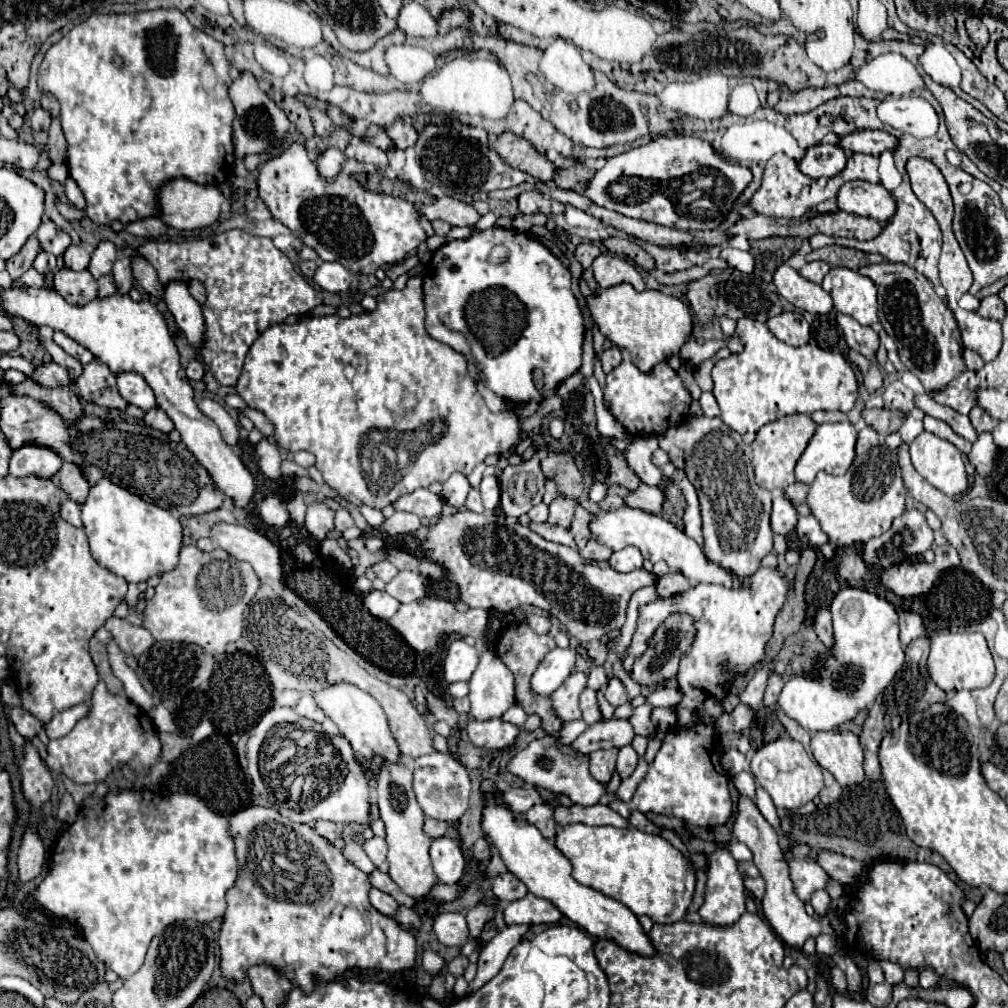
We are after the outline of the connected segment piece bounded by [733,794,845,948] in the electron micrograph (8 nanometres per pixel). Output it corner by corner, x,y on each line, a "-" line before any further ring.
739,794
737,800
737,816
735,816
735,824
733,824
733,834
739,842
743,842
751,852
753,852
753,862
759,868
765,884
767,884
767,892
765,898
761,900
761,912
767,918
767,922
771,924
771,928
775,930
775,934
793,948
801,948
805,944
807,938
811,936
819,936
819,934
830,934
841,937
845,931
844,925
839,919
831,914
817,920
807,916
805,904
795,896
793,892
793,882
789,878
789,868
787,862
783,860
783,850
779,844
779,836
775,832
775,828
771,828
767,824
767,820
761,816
759,808
755,806
755,802
743,794

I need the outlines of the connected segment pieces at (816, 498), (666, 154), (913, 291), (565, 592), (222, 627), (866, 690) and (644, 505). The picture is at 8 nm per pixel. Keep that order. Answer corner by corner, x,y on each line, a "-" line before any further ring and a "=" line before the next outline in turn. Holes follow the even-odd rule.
879,444
879,448
857,456
843,476
819,472
811,484
807,504
833,546
851,546
881,536
891,528
891,522
905,512
905,496
907,488
899,472
897,456
885,444
=
683,134
659,136
645,146
639,146
639,148
633,148
633,150
627,150
623,154
609,158
605,168
601,168
593,176
593,180
589,182
585,196
589,196
597,206
603,206
607,210
615,210
615,212
629,216
629,218
641,218
641,220
663,224
663,226
677,228
677,230
705,230
705,228
715,230
721,224
721,222
717,222
717,216
709,218
709,216
691,214
689,202
679,202
679,198
675,198
677,194
673,194
673,184
679,184
679,180
683,176
687,176
703,166
715,168
731,180
730,193
723,198
722,206
723,214
727,214
732,209
734,201
753,180
751,170
741,164
727,162
707,140
701,140
695,136
683,136
-
613,182
625,182
635,192
631,192
631,196
627,196
625,200
615,200
609,192
609,186
=
869,264
857,270
879,288
879,322
897,340
901,362
921,380
927,392
943,392
965,370
957,322
947,304
935,294
933,284
907,264
=
469,510
443,516
439,522
429,526
429,536
423,542
425,556
437,564
443,564
447,570
447,578
459,586
459,598
469,608
483,608
483,610
499,610
499,612
511,612
517,606
537,606
541,610
547,610
553,614
579,642
591,642
599,640
611,632
619,632
625,624
627,616
627,604
635,590
651,586
659,580
657,574
647,572
643,568
621,574
615,572
607,562
587,562
579,556
577,550
553,544
531,532
527,526
513,526
511,530
505,526
503,516
493,514
475,514
=
183,546
179,564
161,576
155,596
145,602
143,626
159,642
189,642
221,656
229,642
237,642
243,632
245,608
259,588
251,564
235,560
221,548
205,554
197,546
=
843,588
831,602
831,614
833,614
833,634
835,634
833,646
827,650
825,656
819,656
815,660
811,672
791,676
785,682
783,692
779,696
779,706
783,708
783,712
789,718
797,720
809,732
829,732
853,720
861,710
869,708
877,700
877,696
891,684
893,676
903,666
903,646
899,642
897,612
891,602
867,590
=
641,484
639,490
631,492
625,502
631,508
639,508
639,510
651,512
651,514
661,514
661,508
663,508
663,502
665,502
665,494
659,488
651,488
647,484

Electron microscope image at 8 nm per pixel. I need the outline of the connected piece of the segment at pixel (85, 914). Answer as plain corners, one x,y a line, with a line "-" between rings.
121,790
115,796
109,792
103,798
95,798
89,794
81,802
81,810
77,814
77,820
59,838
57,848
55,848
55,856
53,856
53,866
51,866
49,874
45,876
45,880
37,886
35,898
47,912
75,920
81,926
85,940
91,944
91,948
95,950
99,960
107,968
111,968
115,974
127,978
143,966
149,942
157,934
161,934
169,924
173,924
177,920
189,920
189,918
199,920
199,922
211,922
211,920
223,916
223,912
227,910
225,896
227,896
227,890
235,886
235,876
239,874
239,864
237,864
237,856
235,856
235,838
229,834
227,824
229,824
227,818
215,814
213,810
209,810
209,806
199,796
191,796
191,794
139,796
139,792
135,792
135,790

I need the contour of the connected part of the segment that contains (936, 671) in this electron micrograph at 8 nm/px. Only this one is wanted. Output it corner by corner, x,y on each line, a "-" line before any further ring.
947,632
941,636
935,636
931,640
931,652
927,660
927,668
931,674
931,680
947,690
975,690
975,688
987,688
993,682
995,666
991,652
987,648
987,642
983,634
979,632

